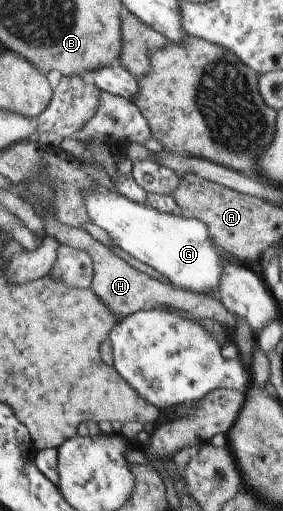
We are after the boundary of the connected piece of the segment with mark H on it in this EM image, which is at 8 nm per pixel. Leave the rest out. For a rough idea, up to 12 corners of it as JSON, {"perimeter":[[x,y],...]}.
{"perimeter":[[50,212],[46,236],[84,250],[90,290],[120,320],[168,306],[220,322],[232,340],[235,316],[206,295],[154,280],[83,229]]}

